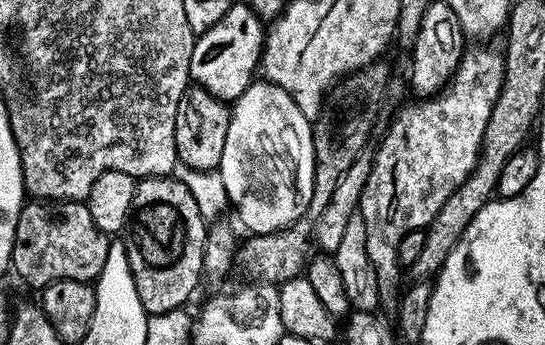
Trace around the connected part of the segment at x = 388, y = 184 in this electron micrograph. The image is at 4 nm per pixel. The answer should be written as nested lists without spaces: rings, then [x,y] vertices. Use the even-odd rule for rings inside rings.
[[[471,48],[462,55],[453,77],[436,96],[418,99],[418,104],[409,104],[394,114],[377,153],[372,153],[369,177],[361,190],[359,215],[367,230],[367,258],[371,258],[377,275],[382,305],[392,305],[399,296],[397,286],[401,282],[401,274],[403,278],[403,265],[397,257],[399,242],[412,229],[428,226],[477,164],[488,118],[503,86],[505,58],[498,49],[496,52],[493,48]]]

